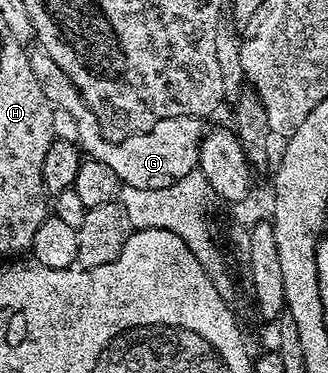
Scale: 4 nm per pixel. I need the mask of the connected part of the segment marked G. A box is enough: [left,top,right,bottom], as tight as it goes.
[29,52,204,188]

